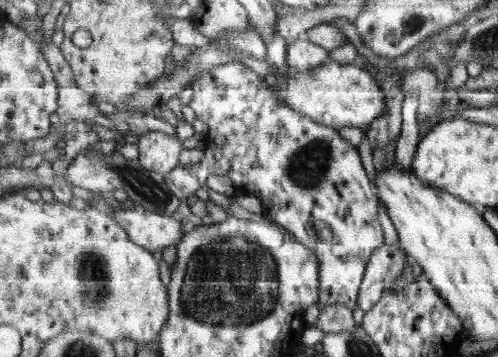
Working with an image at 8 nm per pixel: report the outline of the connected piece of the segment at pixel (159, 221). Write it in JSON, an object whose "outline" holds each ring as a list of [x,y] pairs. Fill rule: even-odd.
{"outline":[[[135,204],[127,209],[114,209],[111,215],[116,217],[118,224],[128,232],[132,242],[156,255],[168,245],[177,247],[186,235],[181,231],[178,219],[151,212],[142,204]]]}

